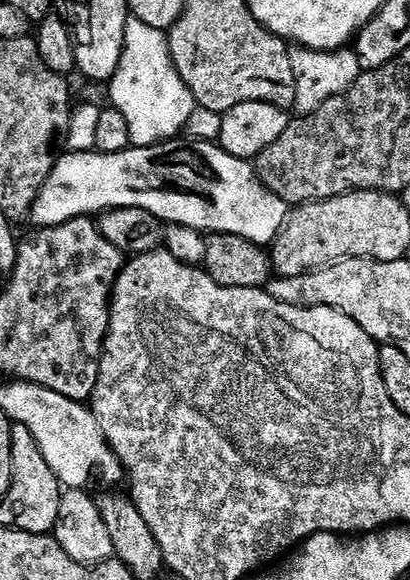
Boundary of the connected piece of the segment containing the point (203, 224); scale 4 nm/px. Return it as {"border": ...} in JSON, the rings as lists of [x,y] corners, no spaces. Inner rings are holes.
{"border":[[[185,136],[177,137],[165,142],[158,142],[150,144],[149,146],[139,147],[132,146],[126,148],[123,152],[101,152],[98,150],[90,150],[91,152],[71,152],[68,154],[60,155],[58,162],[55,164],[55,169],[52,170],[50,178],[45,182],[45,186],[41,190],[41,194],[35,199],[35,205],[31,208],[30,219],[36,220],[36,225],[39,228],[52,228],[58,224],[64,224],[70,220],[78,220],[80,218],[90,217],[92,214],[102,214],[112,208],[139,208],[149,210],[151,214],[157,217],[162,222],[172,225],[181,225],[184,228],[197,229],[204,234],[219,235],[221,233],[229,233],[234,236],[245,238],[254,244],[271,244],[278,239],[278,235],[283,230],[285,223],[285,205],[283,200],[277,195],[269,191],[255,172],[254,165],[248,161],[237,158],[235,155],[229,154],[218,143],[212,141],[200,141],[194,137]]]}

